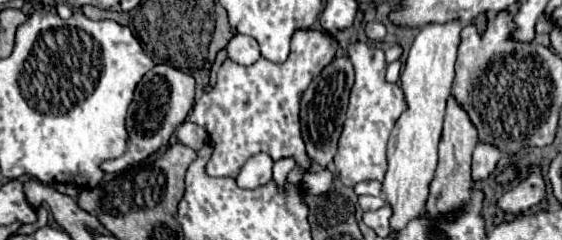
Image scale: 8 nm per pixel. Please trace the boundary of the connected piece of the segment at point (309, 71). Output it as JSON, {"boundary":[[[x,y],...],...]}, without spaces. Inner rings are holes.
{"boundary":[[[296,30],[290,44],[290,56],[286,62],[276,64],[266,58],[250,66],[232,62],[230,58],[220,66],[212,92],[206,92],[196,100],[188,120],[202,126],[212,144],[214,152],[206,166],[212,176],[236,178],[244,162],[258,152],[266,152],[272,160],[294,158],[304,170],[310,170],[310,156],[306,154],[304,140],[300,136],[300,98],[308,84],[332,62],[338,50],[338,42],[320,30]]]}

